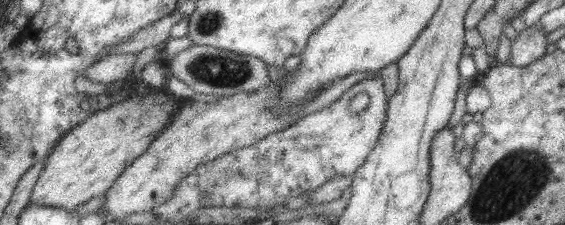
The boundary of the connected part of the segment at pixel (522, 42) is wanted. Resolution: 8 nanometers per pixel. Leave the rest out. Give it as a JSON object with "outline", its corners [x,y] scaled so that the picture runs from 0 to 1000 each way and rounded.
{"outline":[[[943,102],[935,129],[915,147],[903,200],[901,276],[917,298],[927,298],[965,240],[968,151],[950,129],[952,102]]]}

